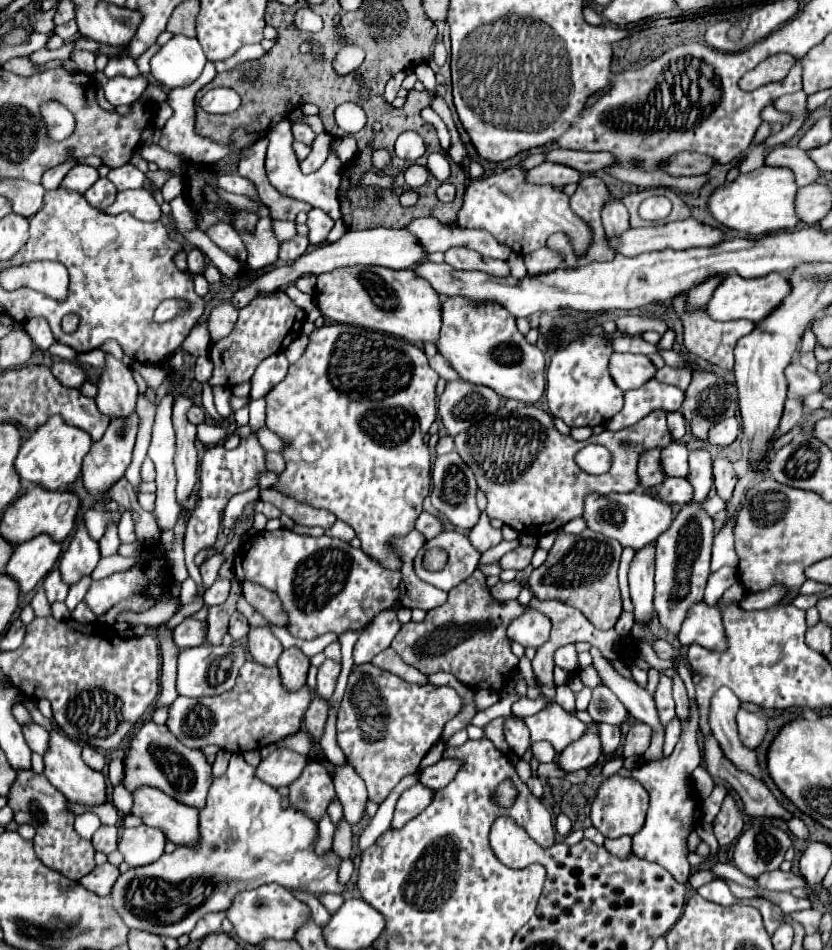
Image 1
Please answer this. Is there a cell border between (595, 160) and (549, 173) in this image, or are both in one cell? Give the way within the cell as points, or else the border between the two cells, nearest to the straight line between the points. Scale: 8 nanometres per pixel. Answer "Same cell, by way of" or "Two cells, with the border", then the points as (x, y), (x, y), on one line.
Two cells, with the border (546, 161), (554, 162), (557, 164), (564, 164), (565, 166), (570, 166), (571, 168), (578, 170), (582, 175)

